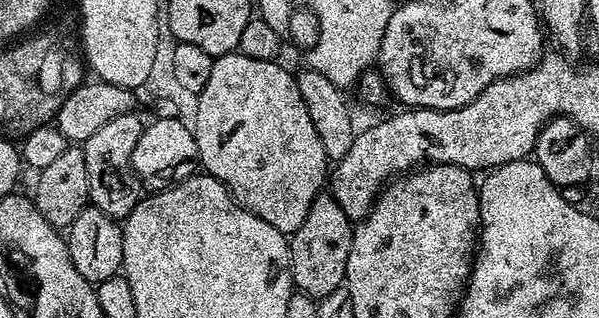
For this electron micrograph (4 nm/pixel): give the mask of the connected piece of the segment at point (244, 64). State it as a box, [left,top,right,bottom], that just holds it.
[191,53,331,237]

